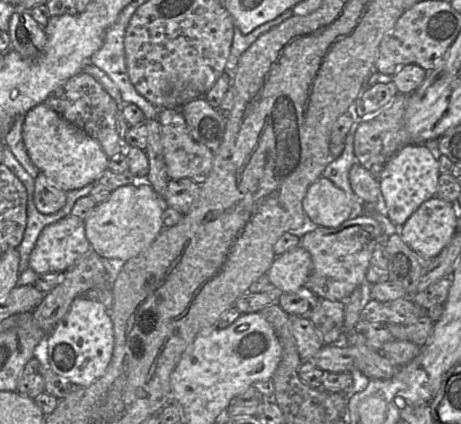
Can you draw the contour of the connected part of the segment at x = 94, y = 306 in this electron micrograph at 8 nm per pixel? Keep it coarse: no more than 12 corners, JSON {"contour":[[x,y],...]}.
{"contour":[[83,295],[47,335],[49,366],[79,387],[107,370],[108,309]]}

